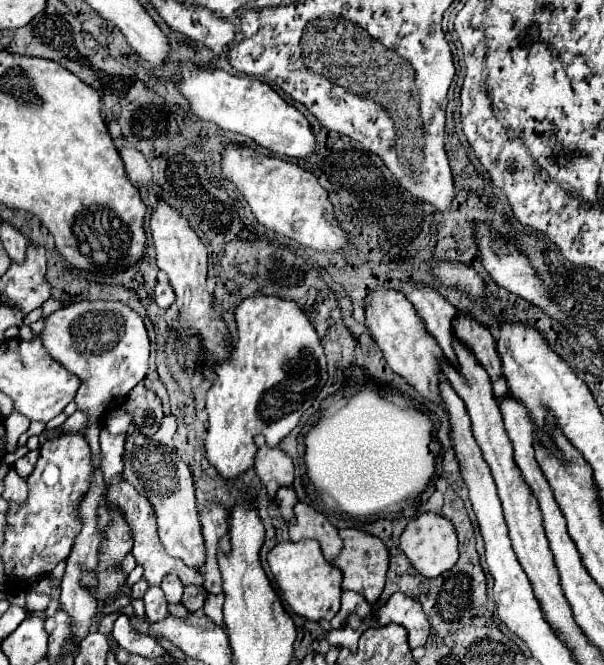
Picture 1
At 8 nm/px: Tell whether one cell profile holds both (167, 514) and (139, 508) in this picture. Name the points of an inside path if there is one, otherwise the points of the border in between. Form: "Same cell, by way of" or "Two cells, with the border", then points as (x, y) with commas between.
Two cells, with the border (121, 479), (131, 483), (140, 492), (140, 495), (146, 497), (154, 506), (155, 514), (157, 515), (159, 538), (168, 554)

